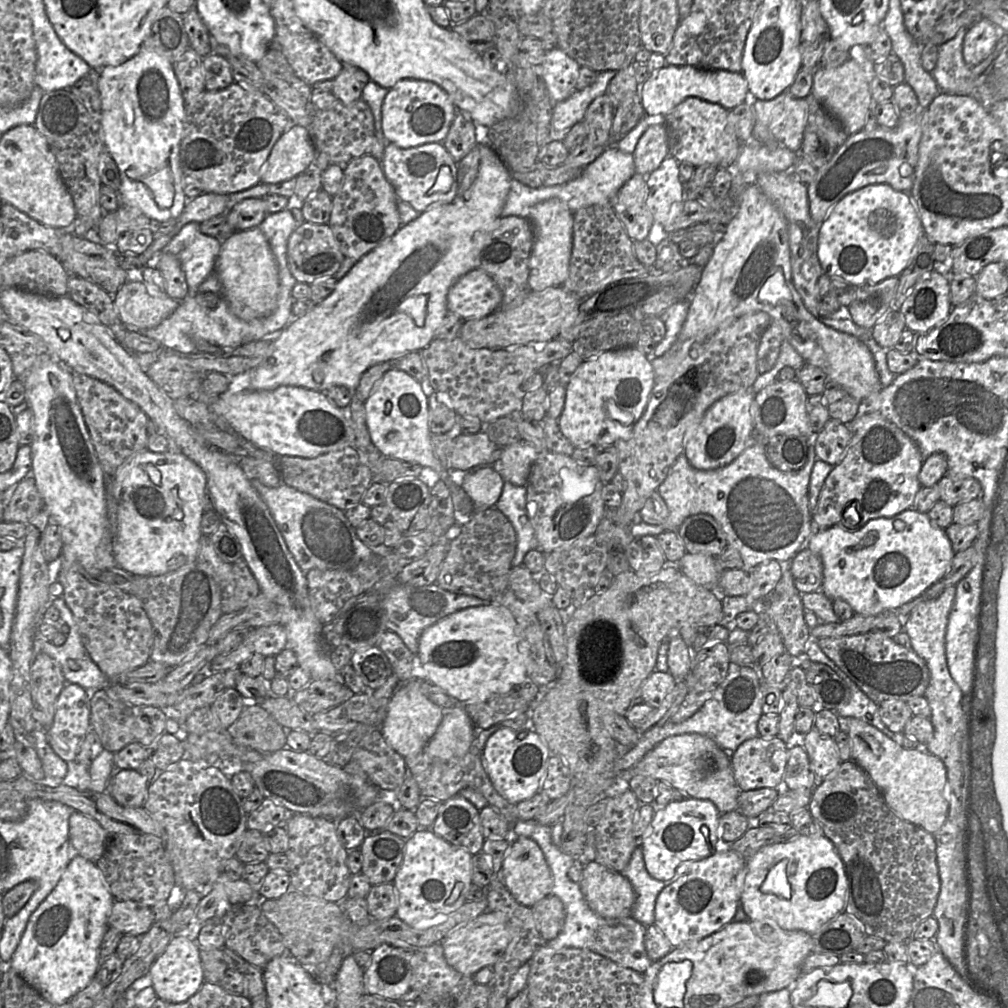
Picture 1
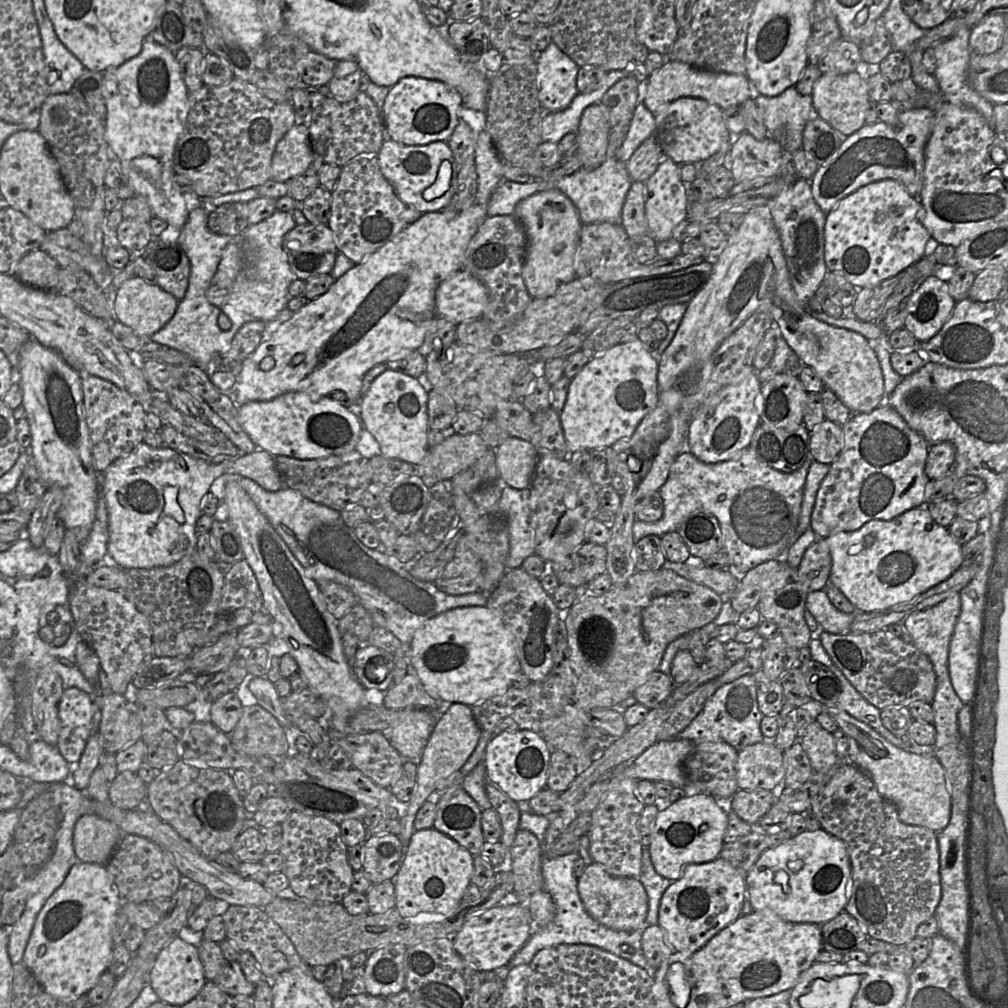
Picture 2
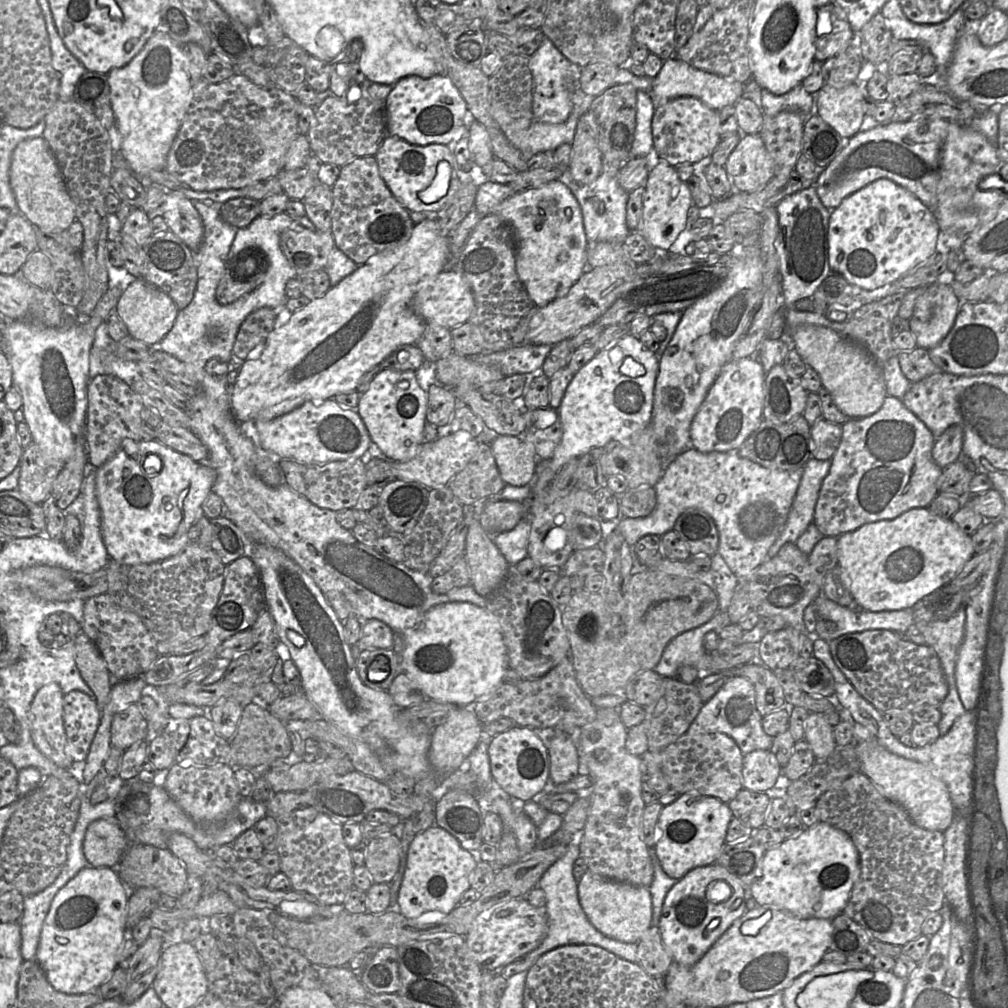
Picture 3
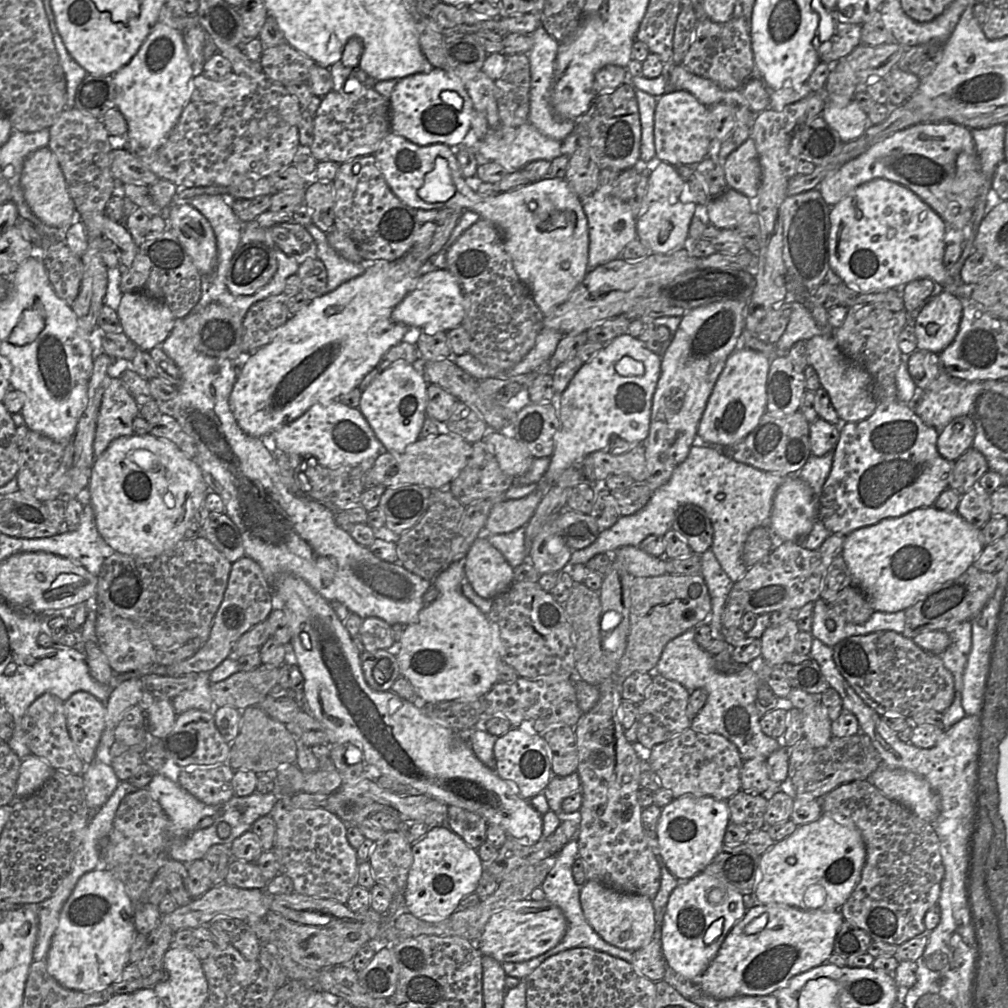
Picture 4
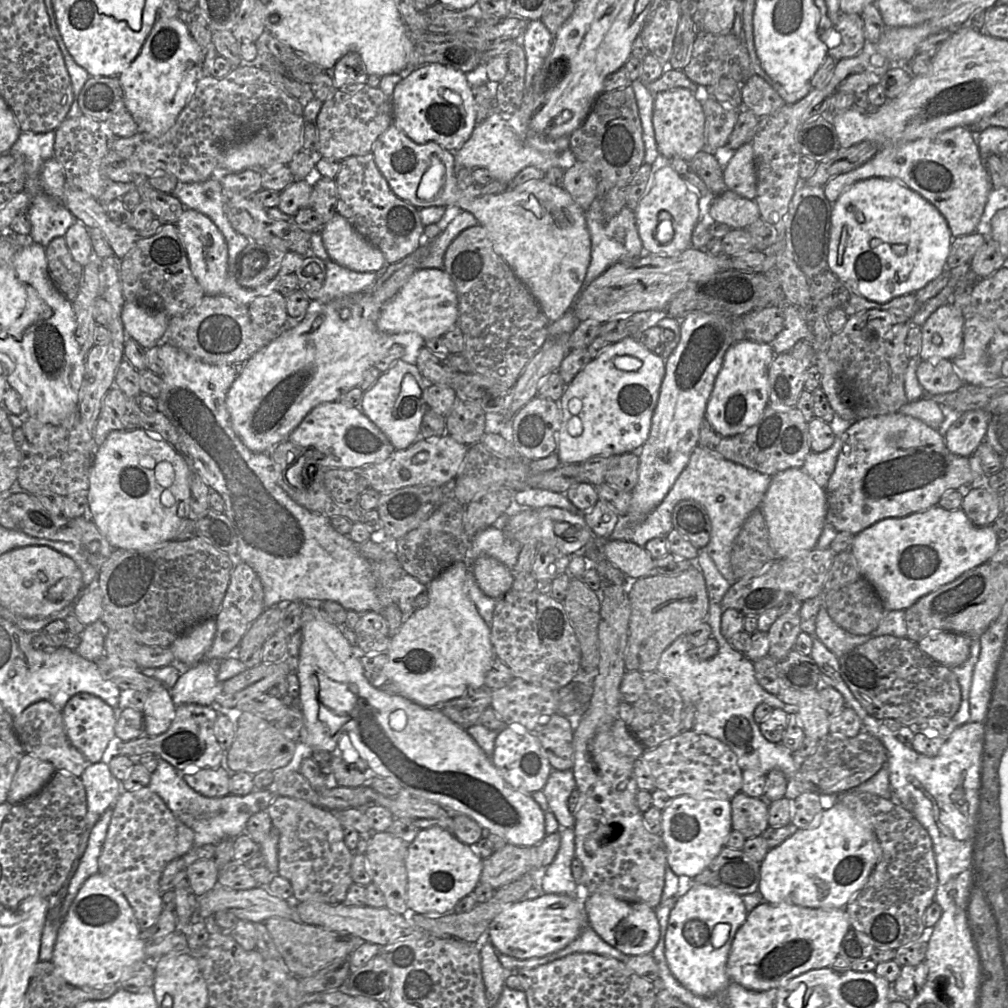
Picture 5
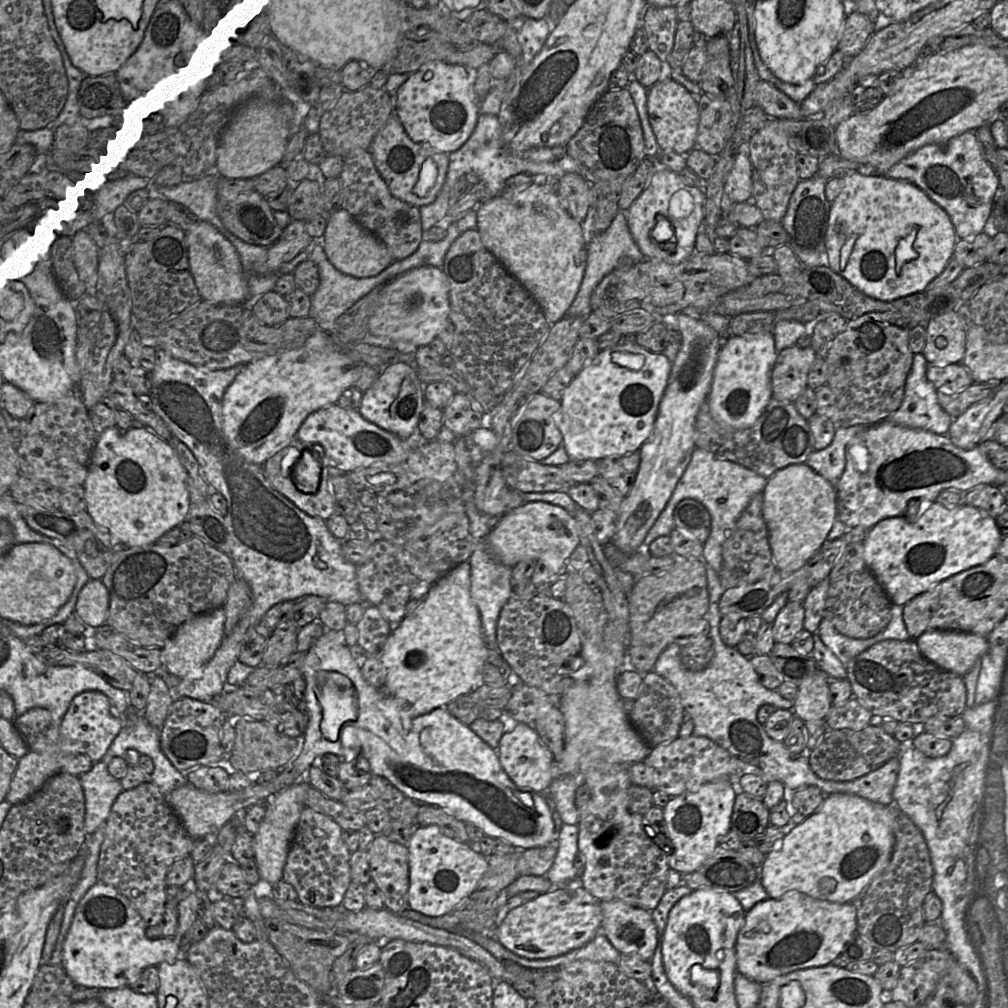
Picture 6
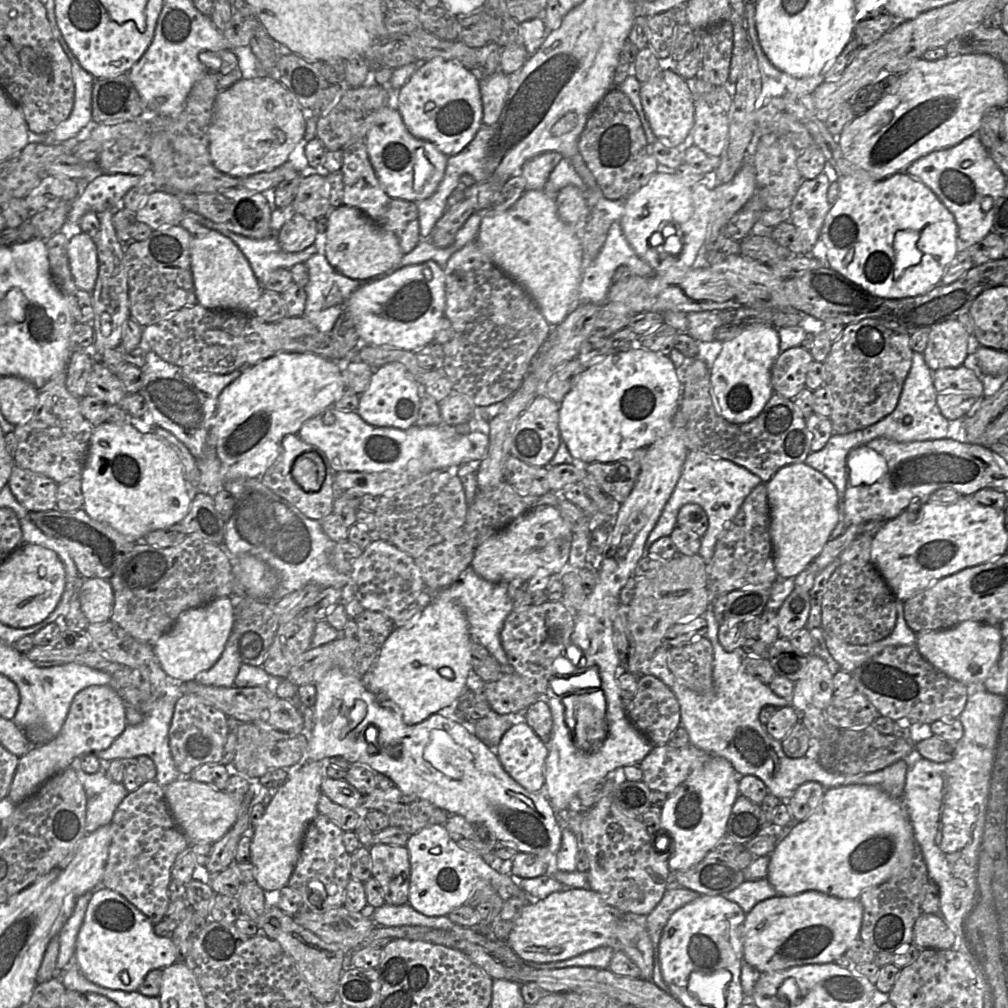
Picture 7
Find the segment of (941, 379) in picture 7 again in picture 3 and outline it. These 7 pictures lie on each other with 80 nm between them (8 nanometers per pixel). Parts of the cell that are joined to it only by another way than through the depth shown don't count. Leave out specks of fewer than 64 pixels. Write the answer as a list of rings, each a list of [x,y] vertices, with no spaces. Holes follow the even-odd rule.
[[[919,346],[908,351],[898,351],[896,357],[903,374],[912,383],[942,371],[930,358],[929,350]]]

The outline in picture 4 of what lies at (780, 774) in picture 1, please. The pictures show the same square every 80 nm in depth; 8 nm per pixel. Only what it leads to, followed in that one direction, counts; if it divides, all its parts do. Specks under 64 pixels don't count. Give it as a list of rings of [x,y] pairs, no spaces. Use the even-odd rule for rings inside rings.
[[[765,758],[745,761],[741,769],[741,789],[755,794],[763,794],[769,800],[770,794],[778,790],[778,785],[770,778]]]

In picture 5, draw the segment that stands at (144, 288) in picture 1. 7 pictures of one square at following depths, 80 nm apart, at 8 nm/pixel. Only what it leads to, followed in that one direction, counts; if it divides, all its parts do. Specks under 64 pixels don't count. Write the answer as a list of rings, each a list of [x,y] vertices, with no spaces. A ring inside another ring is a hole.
[[[126,301],[121,318],[126,338],[132,338],[143,348],[149,349],[154,346],[159,348],[171,317],[141,303]]]

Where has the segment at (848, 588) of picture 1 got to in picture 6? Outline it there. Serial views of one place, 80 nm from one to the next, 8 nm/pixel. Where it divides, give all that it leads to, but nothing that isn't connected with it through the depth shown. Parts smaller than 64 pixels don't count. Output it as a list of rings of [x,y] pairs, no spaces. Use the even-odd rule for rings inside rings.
[[[934,501],[928,503],[924,510],[907,514],[907,517],[886,518],[873,526],[863,541],[864,560],[866,568],[882,585],[892,604],[905,606],[941,581],[986,563],[997,554],[1002,539],[996,518],[987,512],[963,502],[955,507],[944,507]]]

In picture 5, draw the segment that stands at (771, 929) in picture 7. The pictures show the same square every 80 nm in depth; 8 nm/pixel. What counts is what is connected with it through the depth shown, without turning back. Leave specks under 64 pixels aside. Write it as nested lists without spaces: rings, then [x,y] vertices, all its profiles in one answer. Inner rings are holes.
[[[762,902],[751,912],[733,939],[726,971],[731,982],[754,991],[778,989],[790,979],[809,970],[833,966],[841,942],[850,928],[849,916],[844,908],[806,908],[789,903]]]

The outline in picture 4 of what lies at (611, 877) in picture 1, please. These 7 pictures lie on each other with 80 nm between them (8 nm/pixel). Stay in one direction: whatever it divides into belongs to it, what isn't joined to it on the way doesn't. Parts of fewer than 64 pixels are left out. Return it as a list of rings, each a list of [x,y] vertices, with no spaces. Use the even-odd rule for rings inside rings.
[[[587,880],[580,888],[580,903],[586,922],[606,942],[616,947],[634,952],[654,937],[654,906],[647,896],[621,892],[600,882]]]

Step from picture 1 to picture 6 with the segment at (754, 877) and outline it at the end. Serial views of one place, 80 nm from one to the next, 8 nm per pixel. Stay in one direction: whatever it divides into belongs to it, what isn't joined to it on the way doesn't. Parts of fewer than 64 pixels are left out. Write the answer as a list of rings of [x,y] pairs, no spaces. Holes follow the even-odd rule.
[[[846,793],[825,795],[820,808],[774,846],[761,863],[760,882],[768,898],[780,899],[790,892],[800,892],[812,898],[832,903],[852,902],[888,865],[895,837],[893,822],[895,805],[883,805]]]

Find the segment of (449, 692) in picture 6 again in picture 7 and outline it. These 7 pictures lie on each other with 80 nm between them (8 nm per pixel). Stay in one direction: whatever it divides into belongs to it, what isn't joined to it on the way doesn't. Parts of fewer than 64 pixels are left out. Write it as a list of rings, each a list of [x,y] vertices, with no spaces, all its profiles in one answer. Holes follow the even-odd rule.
[[[457,582],[439,590],[413,623],[395,627],[382,645],[371,667],[378,692],[385,694],[401,711],[407,725],[427,719],[457,702],[472,670],[471,635],[465,612],[457,601]]]

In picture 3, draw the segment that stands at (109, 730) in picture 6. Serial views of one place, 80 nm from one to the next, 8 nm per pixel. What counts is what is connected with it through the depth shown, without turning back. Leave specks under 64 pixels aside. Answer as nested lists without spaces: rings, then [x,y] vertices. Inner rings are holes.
[[[73,690],[63,697],[63,723],[66,733],[65,754],[73,762],[85,761],[101,719],[101,709],[95,698]]]

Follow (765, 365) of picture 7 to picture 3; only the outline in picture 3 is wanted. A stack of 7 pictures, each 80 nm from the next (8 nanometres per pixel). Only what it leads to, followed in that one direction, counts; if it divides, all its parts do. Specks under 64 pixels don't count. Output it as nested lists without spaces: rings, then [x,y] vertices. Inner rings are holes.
[[[758,358],[728,361],[692,421],[692,447],[704,453],[736,451],[763,420],[765,377]]]

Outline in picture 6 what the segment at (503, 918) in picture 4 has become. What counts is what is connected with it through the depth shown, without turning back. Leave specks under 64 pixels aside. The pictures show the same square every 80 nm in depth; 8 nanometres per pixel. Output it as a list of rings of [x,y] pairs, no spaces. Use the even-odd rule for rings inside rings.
[[[579,884],[553,887],[532,900],[508,911],[503,921],[496,926],[496,939],[514,954],[528,959],[545,959],[565,954],[589,942],[601,926],[600,901]]]

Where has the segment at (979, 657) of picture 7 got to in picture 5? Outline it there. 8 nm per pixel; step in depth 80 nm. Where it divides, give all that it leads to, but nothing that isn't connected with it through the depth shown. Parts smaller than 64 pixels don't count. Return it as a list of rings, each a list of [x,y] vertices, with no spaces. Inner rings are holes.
[[[933,631],[918,643],[934,661],[950,668],[962,665],[970,654],[970,638],[961,634]]]

